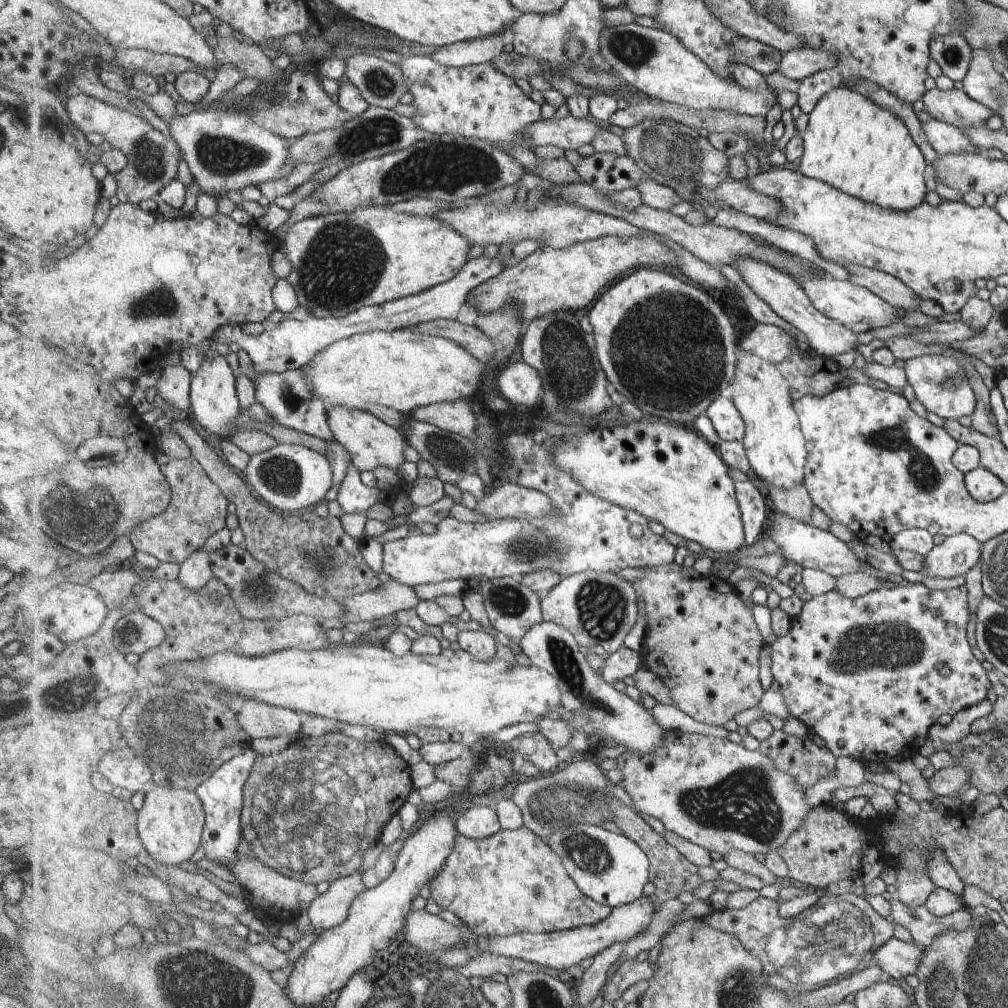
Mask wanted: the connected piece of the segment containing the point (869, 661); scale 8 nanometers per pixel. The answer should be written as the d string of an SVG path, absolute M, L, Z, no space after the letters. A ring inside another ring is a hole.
M908 583L894 588L877 588L860 598L847 598L834 590L828 594L812 597L804 602L802 611L794 618L789 634L779 637L771 647L772 675L782 688L788 712L799 718L809 730L809 733L818 735L826 743L835 757L849 756L861 761L863 764L875 762L885 765L889 758L913 758L917 755L919 746L927 738L927 728L943 714L953 717L961 708L967 708L981 702L989 690L989 680L983 666L973 658L971 648L965 638L965 624L969 618L967 610L967 596L965 586L949 588L949 590L929 590L920 583Z

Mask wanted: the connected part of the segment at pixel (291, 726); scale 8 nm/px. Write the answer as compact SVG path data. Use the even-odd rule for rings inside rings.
M249 699L243 702L237 718L243 731L252 740L291 735L297 733L302 726L297 710Z

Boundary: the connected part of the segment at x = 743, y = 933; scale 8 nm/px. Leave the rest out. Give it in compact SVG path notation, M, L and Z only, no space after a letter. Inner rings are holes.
M850 893L840 897L825 896L818 906L811 906L809 910L797 914L795 918L783 918L780 914L780 902L773 898L758 897L750 904L739 910L713 910L712 914L698 918L701 924L709 924L721 932L729 932L741 940L745 948L757 956L761 962L767 959L777 968L777 973L767 975L767 982L771 988L777 988L781 992L793 992L793 984L818 984L824 982L835 984L843 979L847 973L860 972L865 969L872 960L874 950L892 938L894 924L885 917L881 917L874 910L872 900Z

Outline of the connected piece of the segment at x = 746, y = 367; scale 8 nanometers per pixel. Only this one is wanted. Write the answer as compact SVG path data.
M739 350L736 381L730 390L731 400L746 425L745 452L755 474L770 486L791 490L805 482L809 450L794 408L789 382L778 364Z

